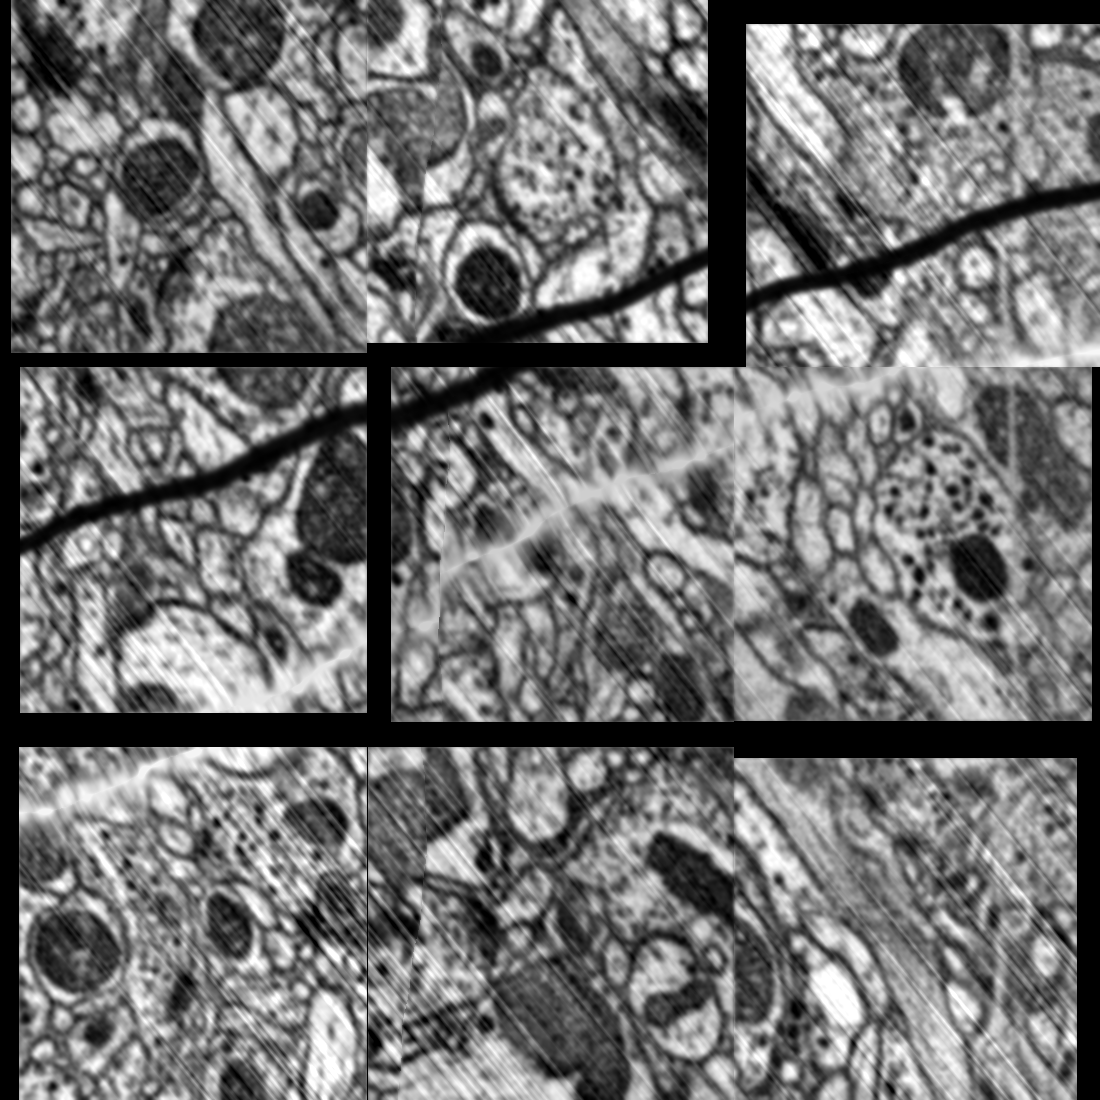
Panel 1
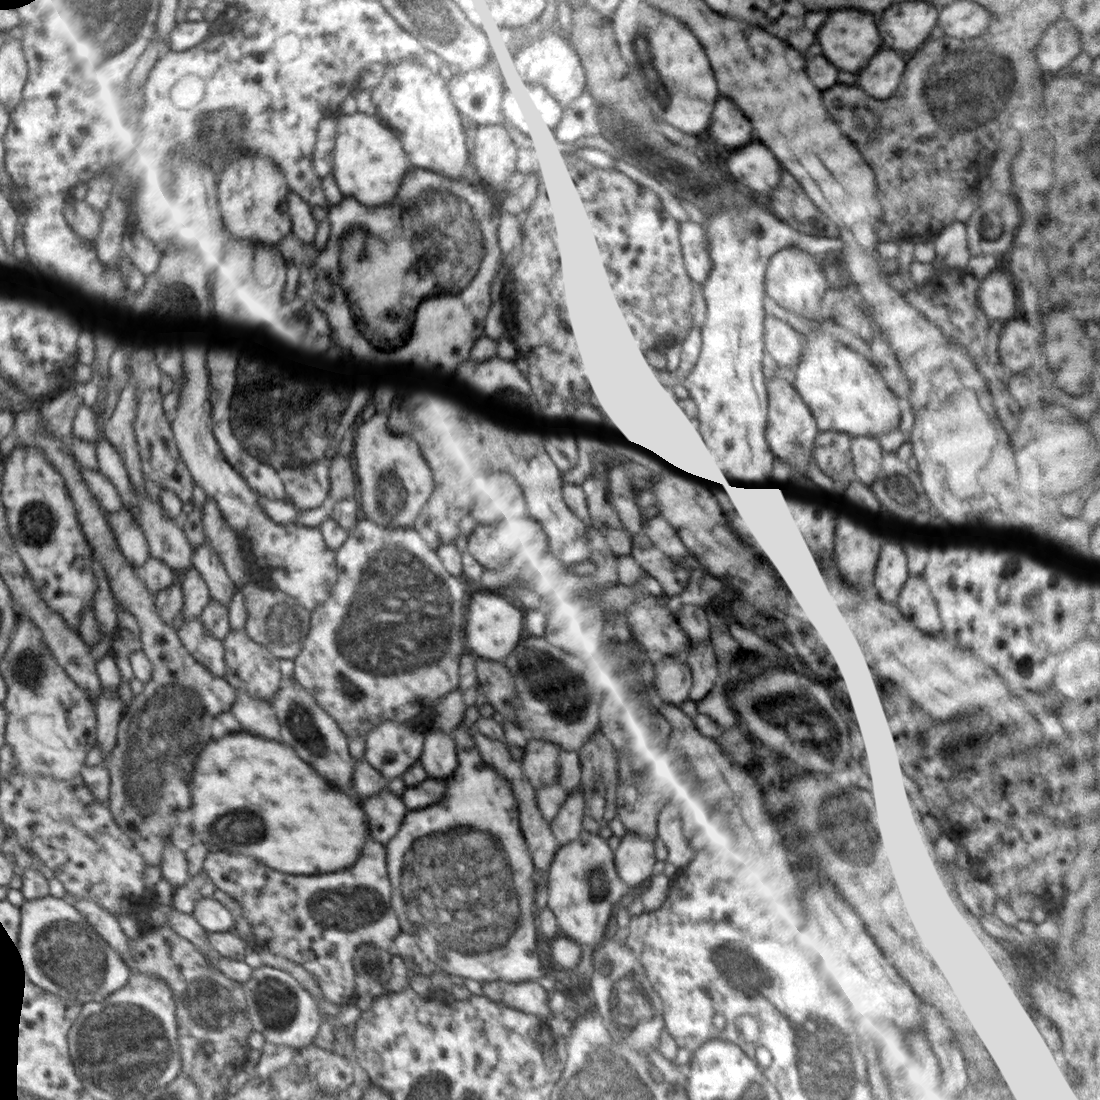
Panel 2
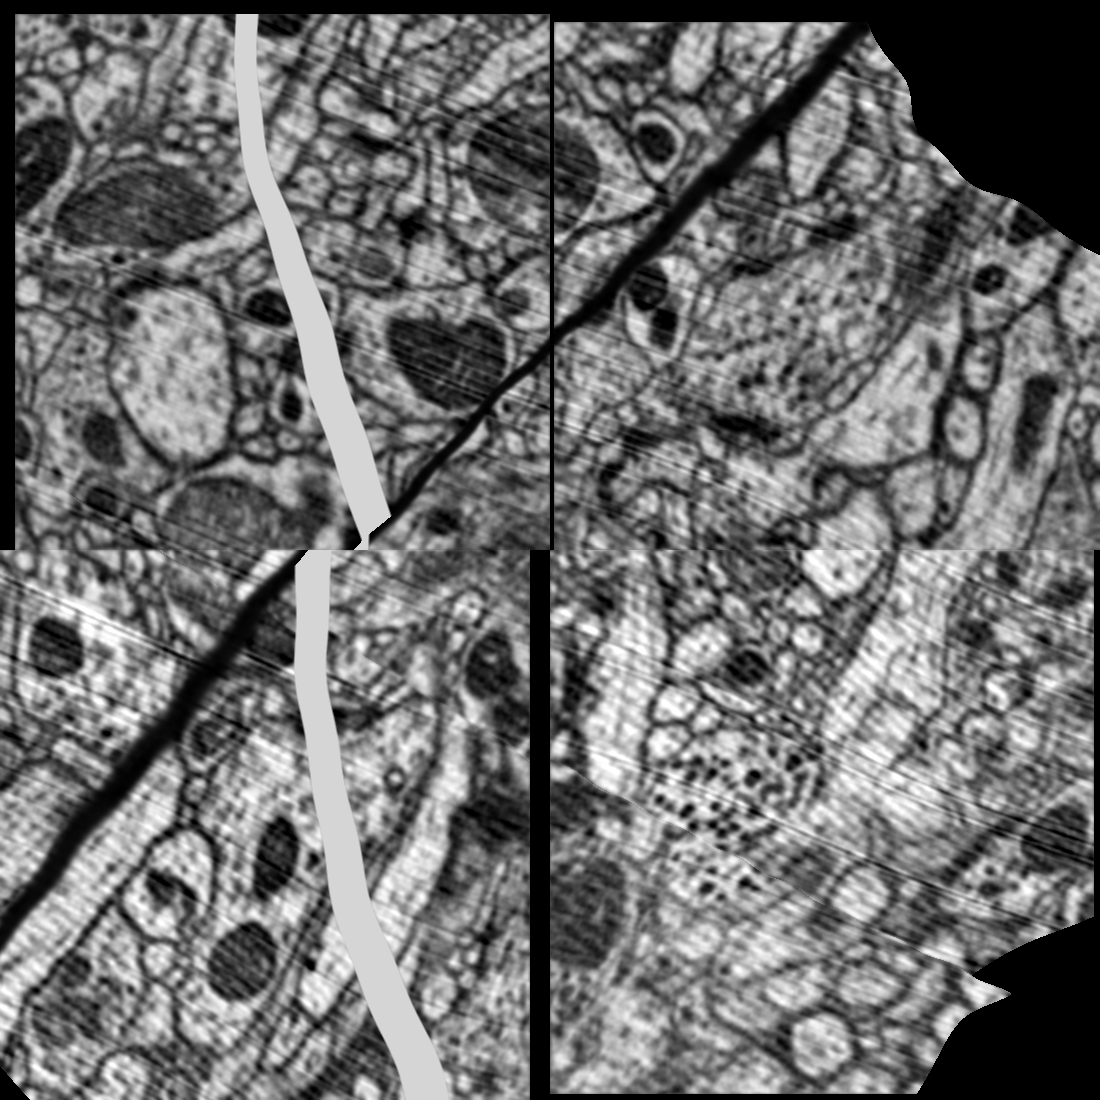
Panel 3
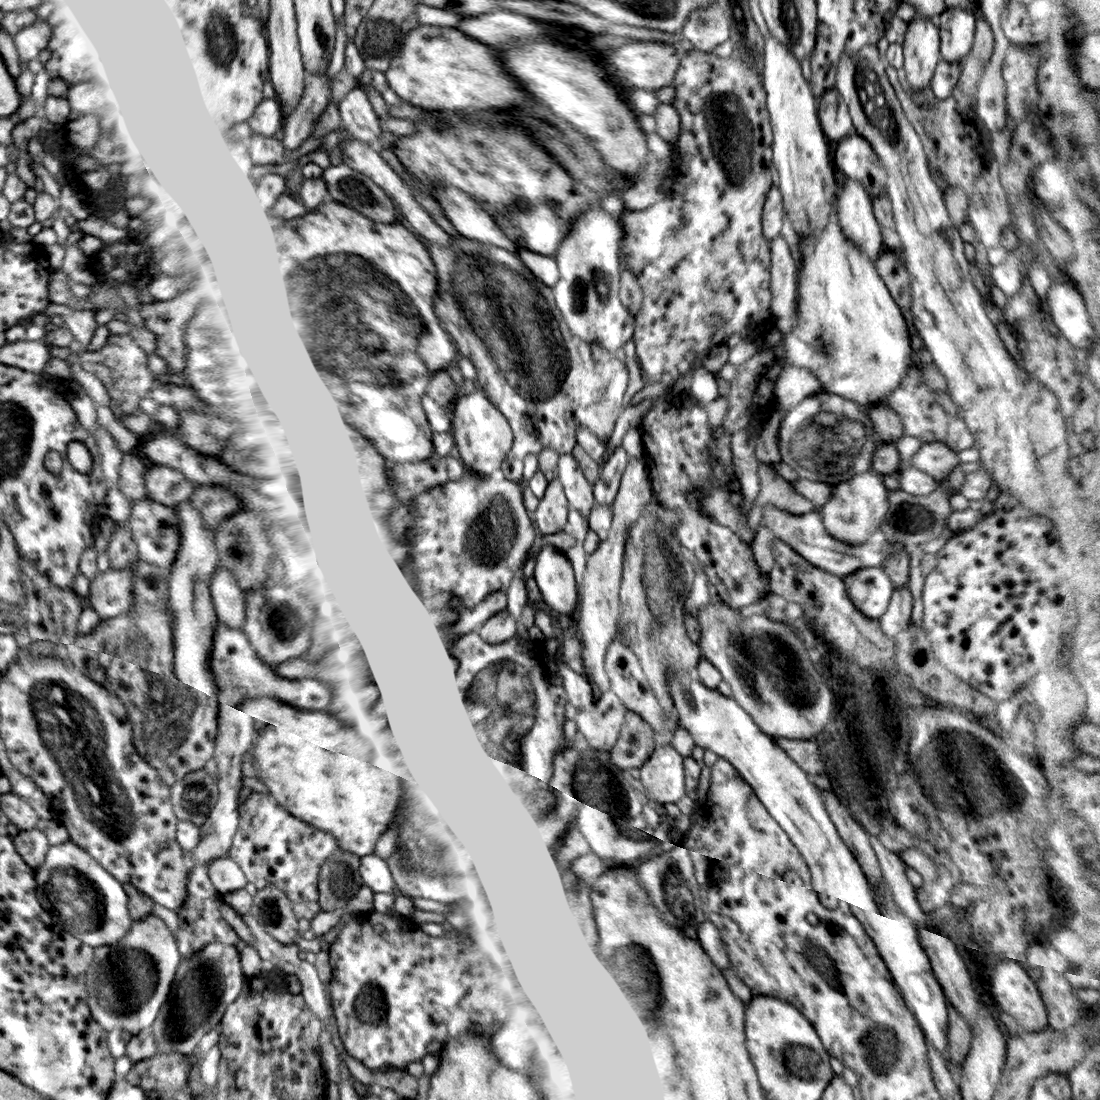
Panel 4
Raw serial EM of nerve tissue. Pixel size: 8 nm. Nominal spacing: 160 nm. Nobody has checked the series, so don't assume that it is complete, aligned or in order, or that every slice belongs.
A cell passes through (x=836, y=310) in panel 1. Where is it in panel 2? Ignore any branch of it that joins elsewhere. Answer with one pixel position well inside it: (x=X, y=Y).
(x=843, y=391)

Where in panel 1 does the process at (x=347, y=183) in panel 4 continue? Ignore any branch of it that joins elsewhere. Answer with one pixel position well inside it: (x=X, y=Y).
(x=337, y=228)

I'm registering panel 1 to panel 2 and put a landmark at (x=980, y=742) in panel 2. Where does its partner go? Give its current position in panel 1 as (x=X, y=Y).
(x=917, y=680)

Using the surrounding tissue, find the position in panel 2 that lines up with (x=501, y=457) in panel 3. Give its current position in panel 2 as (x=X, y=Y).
(x=547, y=615)

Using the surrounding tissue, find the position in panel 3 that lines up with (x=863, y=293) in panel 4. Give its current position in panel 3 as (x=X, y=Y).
(x=884, y=524)

